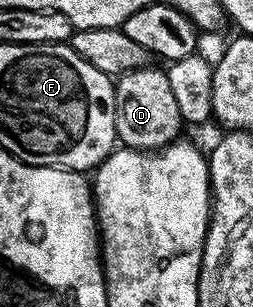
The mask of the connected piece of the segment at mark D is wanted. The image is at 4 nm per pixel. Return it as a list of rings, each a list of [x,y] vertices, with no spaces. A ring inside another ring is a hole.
[[[156,67],[133,68],[115,81],[116,138],[134,152],[155,152],[181,135],[182,121],[178,102],[174,102],[174,90],[170,90],[170,78],[163,67]]]

